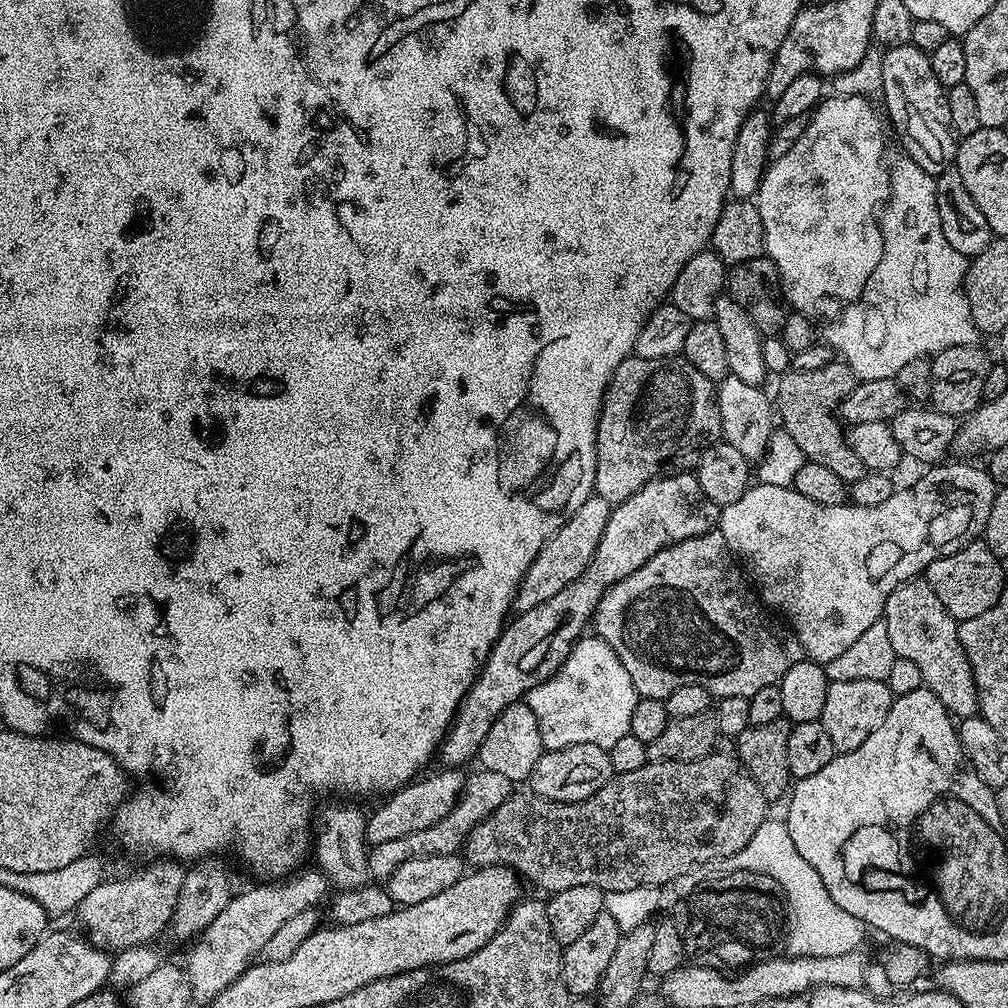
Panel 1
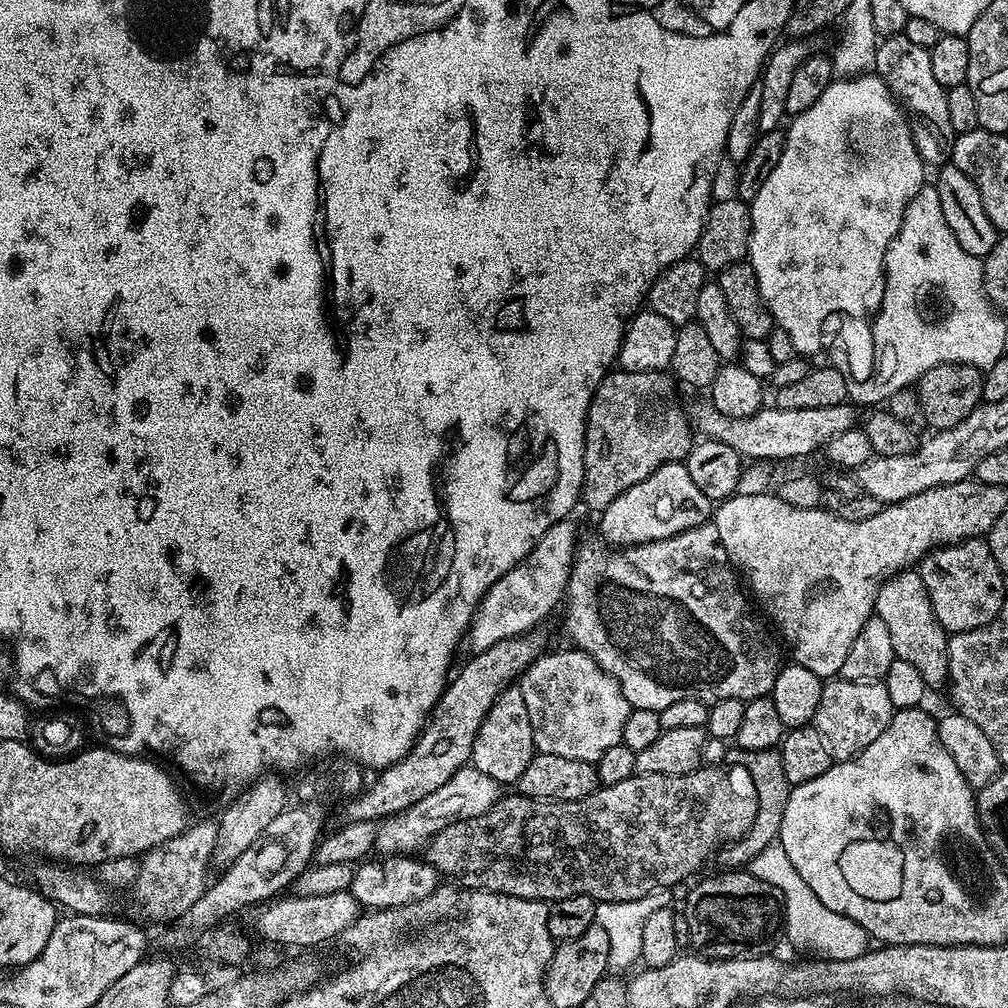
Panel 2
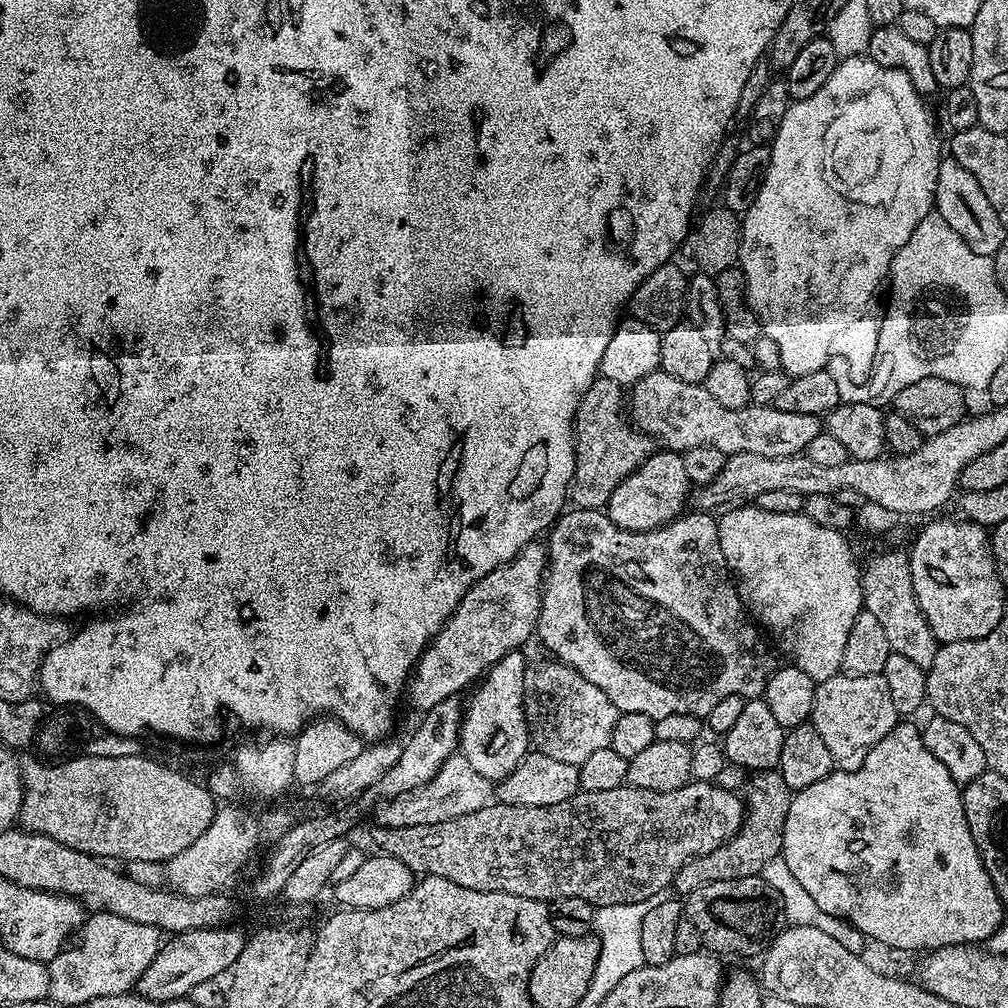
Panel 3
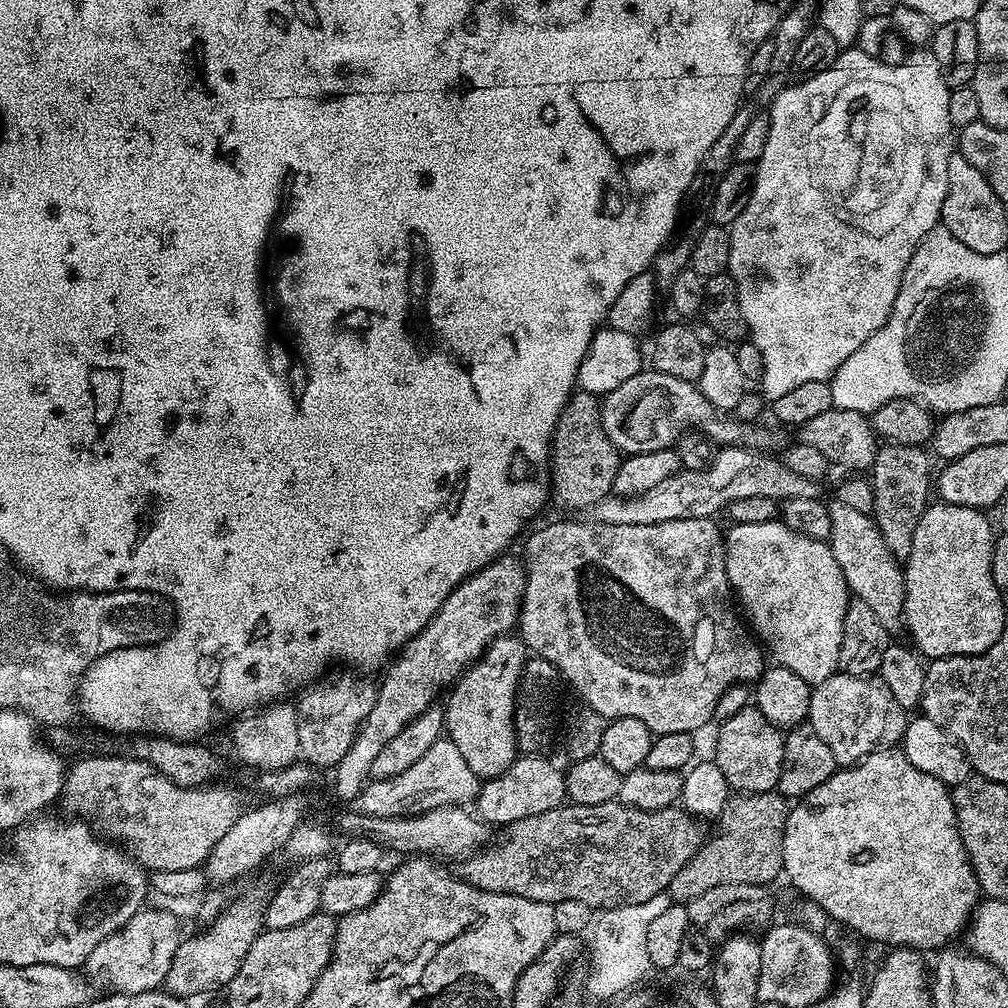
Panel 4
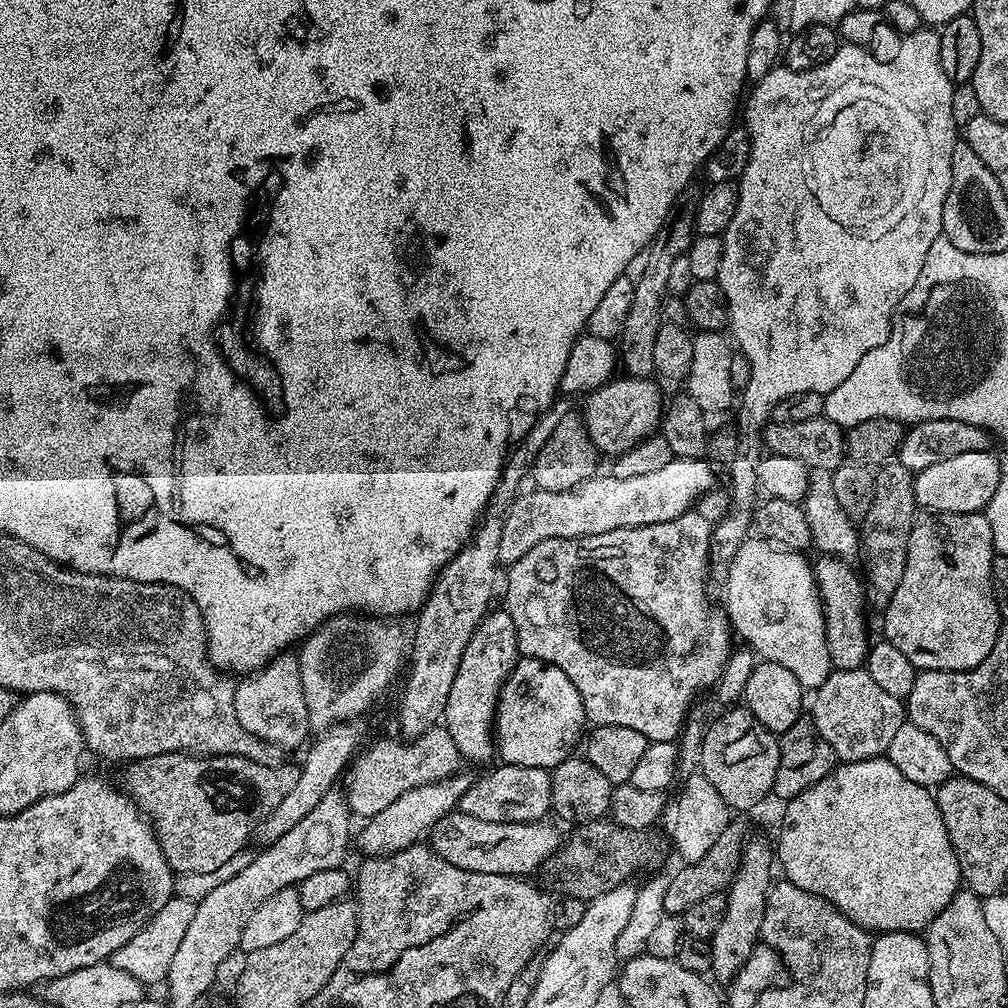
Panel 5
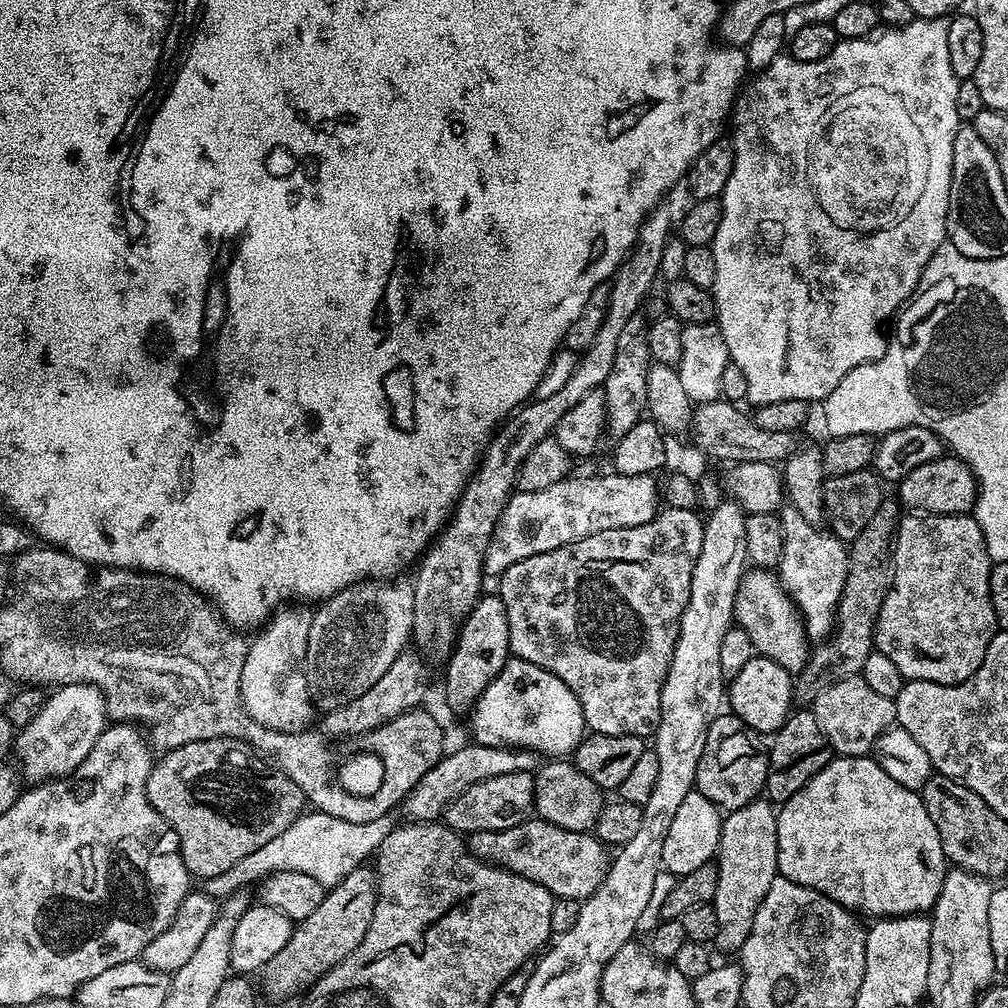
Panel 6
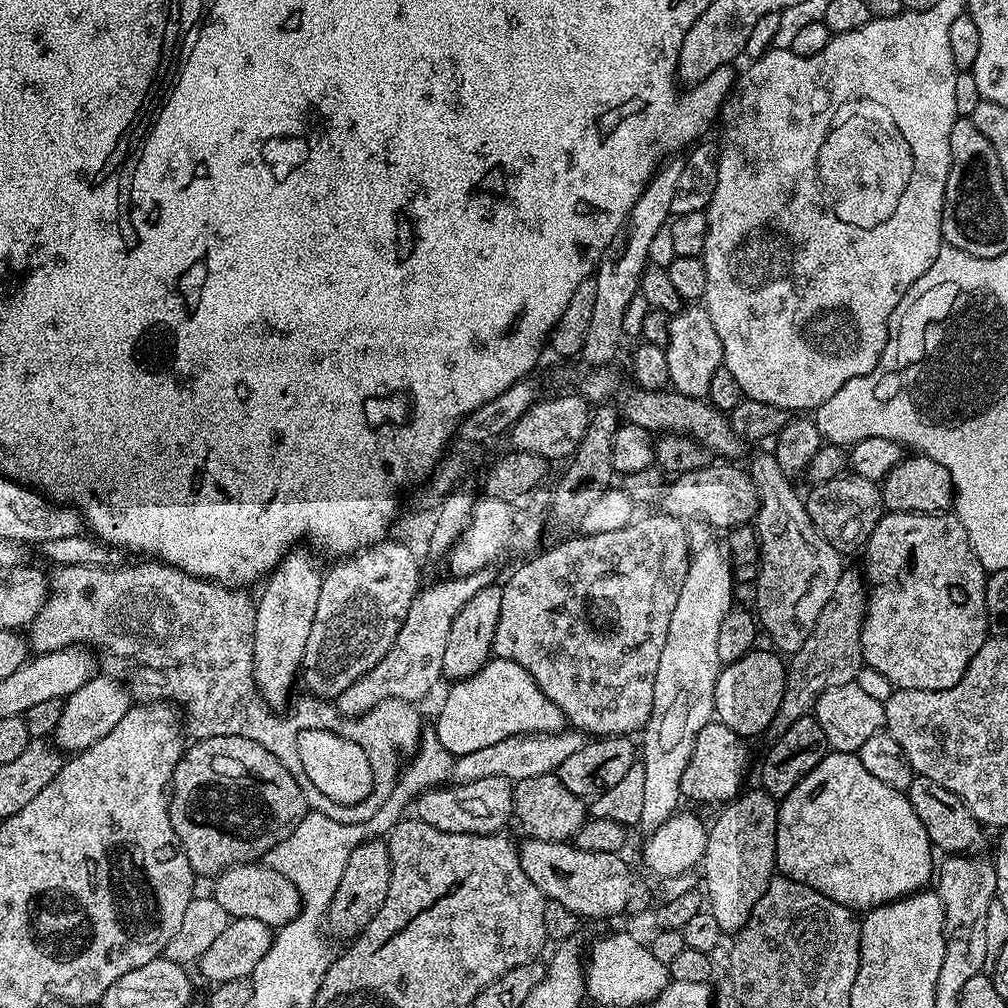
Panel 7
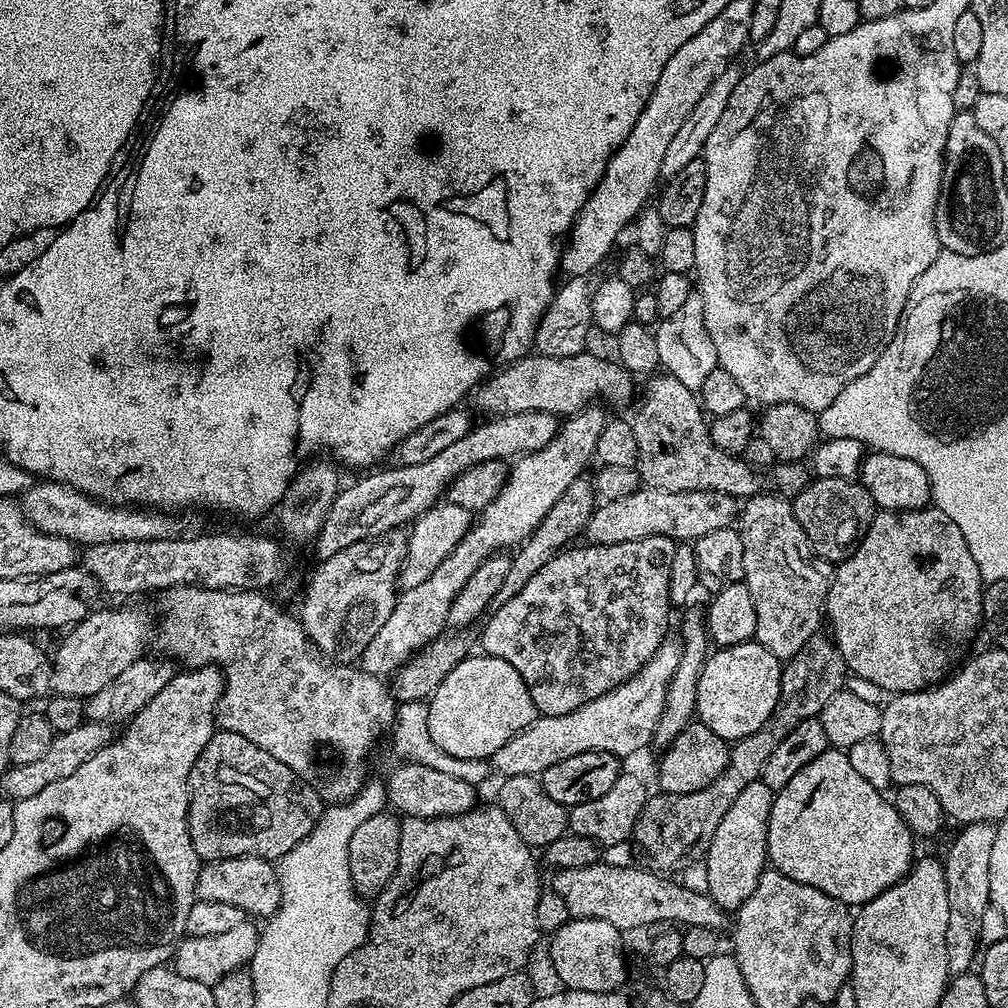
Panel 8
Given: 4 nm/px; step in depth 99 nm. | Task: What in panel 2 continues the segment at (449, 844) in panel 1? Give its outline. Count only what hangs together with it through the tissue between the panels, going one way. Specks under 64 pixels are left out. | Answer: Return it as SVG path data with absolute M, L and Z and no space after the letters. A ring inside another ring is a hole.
M471 766L459 768L452 775L446 786L438 786L434 794L426 794L422 802L414 802L397 816L387 817L376 829L375 851L381 857L416 854L431 841L438 830L470 818L478 818L478 814L487 814L490 806L494 806L502 795L502 786L490 774L482 774L482 770Z

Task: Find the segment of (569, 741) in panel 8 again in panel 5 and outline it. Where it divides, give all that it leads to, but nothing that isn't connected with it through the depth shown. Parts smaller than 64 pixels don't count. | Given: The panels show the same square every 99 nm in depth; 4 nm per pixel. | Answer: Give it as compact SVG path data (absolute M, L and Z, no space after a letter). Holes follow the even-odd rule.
M461 770L454 776L448 776L445 780L430 782L426 786L416 786L414 790L403 792L386 810L382 810L377 816L371 817L364 829L359 829L354 844L361 848L365 857L389 856L395 852L401 852L404 848L411 848L417 843L419 836L424 837L435 827L444 816L457 811L462 794L472 785L473 777L467 776L467 771Z

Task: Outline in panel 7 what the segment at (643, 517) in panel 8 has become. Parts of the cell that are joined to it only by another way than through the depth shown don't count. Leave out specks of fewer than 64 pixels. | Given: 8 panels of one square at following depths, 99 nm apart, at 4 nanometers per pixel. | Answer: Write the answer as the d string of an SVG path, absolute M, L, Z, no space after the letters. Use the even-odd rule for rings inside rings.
M712 462L707 466L701 466L691 472L677 475L676 480L660 496L659 511L666 516L674 516L678 520L692 522L699 518L713 529L731 530L755 521L756 512L760 508L760 492L752 481L751 475L740 468L735 468L732 462Z

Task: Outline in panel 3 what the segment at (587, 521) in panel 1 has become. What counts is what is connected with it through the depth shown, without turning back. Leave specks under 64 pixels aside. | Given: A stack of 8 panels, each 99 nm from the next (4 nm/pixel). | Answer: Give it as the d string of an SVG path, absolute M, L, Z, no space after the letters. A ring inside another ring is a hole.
M533 542L524 547L521 552L515 556L509 564L502 564L499 568L496 568L490 574L486 574L486 578L482 578L478 583L475 584L472 589L462 598L462 602L454 609L452 616L440 627L440 632L436 635L436 639L424 649L424 653L421 654L420 660L416 663L414 671L411 673L410 679L406 685L406 696L407 699L412 699L412 704L416 708L420 708L421 713L426 713L431 710L434 706L438 706L438 702L442 702L446 698L455 696L462 692L462 688L466 687L471 680L477 681L480 677L483 677L487 673L488 669L492 665L497 664L508 652L515 652L523 649L524 643L528 639L533 639L536 623L540 617L540 597L544 591L544 581L546 579L546 573L548 570L548 549L543 543Z

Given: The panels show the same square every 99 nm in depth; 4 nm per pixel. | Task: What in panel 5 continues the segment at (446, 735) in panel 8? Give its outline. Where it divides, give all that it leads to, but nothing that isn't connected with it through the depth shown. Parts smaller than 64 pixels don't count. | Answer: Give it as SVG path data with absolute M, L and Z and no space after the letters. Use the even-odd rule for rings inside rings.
M531 658L516 661L496 701L494 735L496 751L503 763L549 770L556 768L577 751L586 732L584 724L582 698L578 690L574 690L574 682L570 682L558 666Z

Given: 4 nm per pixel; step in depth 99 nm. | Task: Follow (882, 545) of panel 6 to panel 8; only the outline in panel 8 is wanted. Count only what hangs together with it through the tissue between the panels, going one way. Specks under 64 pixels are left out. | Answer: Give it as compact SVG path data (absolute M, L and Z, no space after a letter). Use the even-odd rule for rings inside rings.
M823 634L809 638L806 646L802 646L802 650L798 650L798 654L791 656L781 667L780 697L770 718L762 722L757 732L731 745L728 765L714 782L693 793L673 796L661 791L658 796L649 795L634 833L639 851L644 851L652 863L649 865L661 873L672 874L675 868L676 871L683 870L693 860L701 859L714 838L714 830L718 830L718 822L722 822L734 798L738 798L750 782L760 779L766 758L774 754L775 748L790 735L794 726L798 726L798 722L819 717L826 702L845 687L845 679L844 659L831 639Z

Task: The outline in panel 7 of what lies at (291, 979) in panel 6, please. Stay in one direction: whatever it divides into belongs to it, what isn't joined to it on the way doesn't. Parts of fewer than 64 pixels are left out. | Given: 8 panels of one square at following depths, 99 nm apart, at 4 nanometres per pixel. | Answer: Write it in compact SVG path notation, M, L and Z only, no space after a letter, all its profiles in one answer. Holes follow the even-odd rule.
M369 838L362 841L350 854L346 870L342 870L342 882L338 882L338 890L334 890L326 917L327 931L333 937L341 936L344 942L359 936L374 914L378 914L382 902L386 902L386 890L390 890L391 881L392 859L387 839Z

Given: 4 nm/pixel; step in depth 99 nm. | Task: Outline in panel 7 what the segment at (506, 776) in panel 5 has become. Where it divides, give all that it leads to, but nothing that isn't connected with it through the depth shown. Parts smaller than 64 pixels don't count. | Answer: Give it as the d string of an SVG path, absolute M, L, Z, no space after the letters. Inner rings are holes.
M504 776L478 778L478 782L456 784L452 788L437 786L427 789L413 799L410 812L413 817L443 832L450 834L478 834L490 836L501 831L500 828L514 816L512 807L513 781Z

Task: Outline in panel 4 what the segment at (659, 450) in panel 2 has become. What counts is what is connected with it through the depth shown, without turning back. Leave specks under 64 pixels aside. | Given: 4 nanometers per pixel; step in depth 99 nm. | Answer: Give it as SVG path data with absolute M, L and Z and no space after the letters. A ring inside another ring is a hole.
M573 391L571 398L566 402L562 414L556 423L556 433L552 435L552 458L550 461L550 488L568 508L595 509L601 500L607 500L613 495L612 483L620 469L622 453L606 436L606 430L600 421L601 401L591 392Z

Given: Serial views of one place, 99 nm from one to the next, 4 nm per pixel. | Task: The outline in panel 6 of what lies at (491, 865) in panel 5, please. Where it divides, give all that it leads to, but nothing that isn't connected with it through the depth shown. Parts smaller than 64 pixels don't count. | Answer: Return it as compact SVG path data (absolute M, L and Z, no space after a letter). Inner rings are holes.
M539 818L523 820L518 826L510 826L501 832L471 833L467 837L466 843L468 851L477 860L487 860L488 863L506 868L522 878L530 878L530 882L538 882L538 886L546 886L546 890L550 890L553 897L562 900L579 900L583 902L588 897L593 896L598 890L598 886L602 886L610 863L609 849L601 844L592 832L562 830L558 826L547 824L545 820Z

